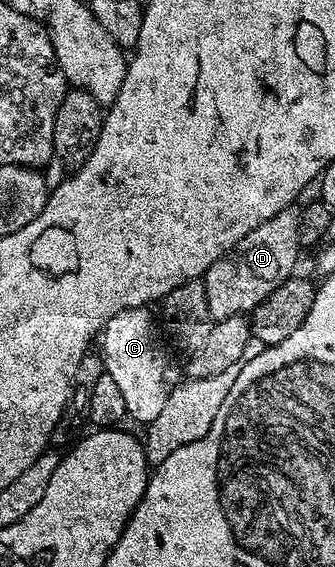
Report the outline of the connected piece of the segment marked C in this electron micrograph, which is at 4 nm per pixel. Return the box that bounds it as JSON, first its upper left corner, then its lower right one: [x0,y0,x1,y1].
[101,306,181,424]

